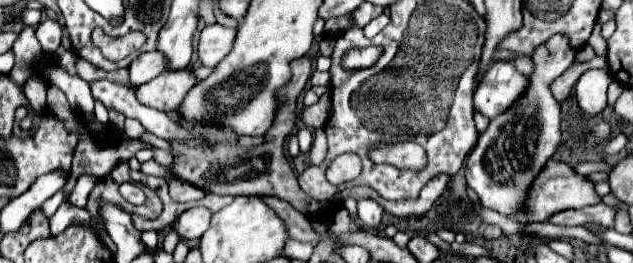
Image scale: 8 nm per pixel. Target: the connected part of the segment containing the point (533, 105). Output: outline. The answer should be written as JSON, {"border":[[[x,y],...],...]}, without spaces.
{"border":[[[556,34],[548,42],[538,46],[532,54],[536,70],[530,76],[530,88],[508,112],[490,120],[488,128],[480,134],[478,144],[472,148],[470,156],[464,162],[464,168],[466,182],[478,194],[482,206],[504,216],[520,210],[532,180],[556,152],[556,146],[562,140],[560,102],[552,96],[548,86],[572,64],[574,54],[576,50],[568,46],[568,38],[562,34]]]}

